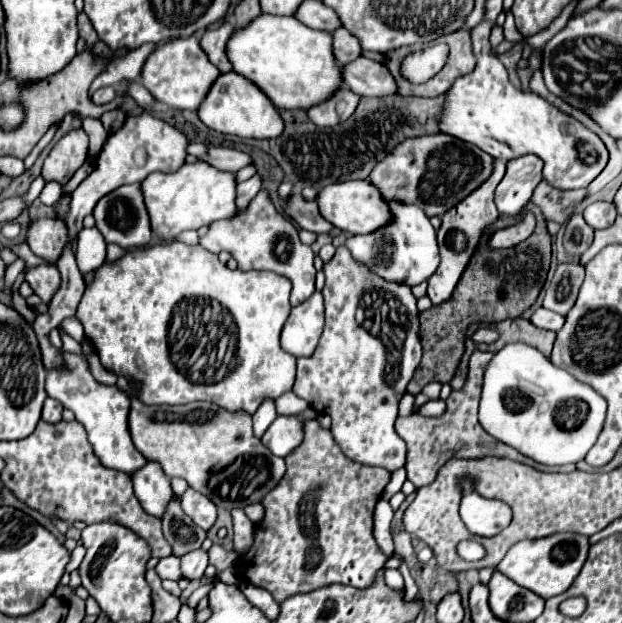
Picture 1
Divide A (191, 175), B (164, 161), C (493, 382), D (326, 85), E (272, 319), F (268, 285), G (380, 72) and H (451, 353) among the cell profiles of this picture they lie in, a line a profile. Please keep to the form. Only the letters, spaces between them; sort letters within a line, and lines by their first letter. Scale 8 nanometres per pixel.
A
B
C
D
E F
G
H

